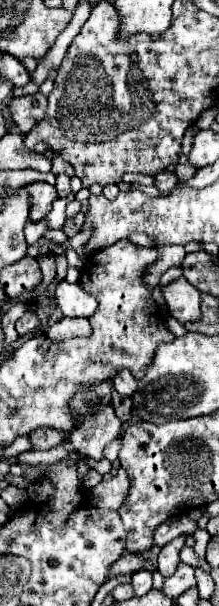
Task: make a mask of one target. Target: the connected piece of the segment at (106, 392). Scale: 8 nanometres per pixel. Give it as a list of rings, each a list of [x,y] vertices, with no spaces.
[[[104,380],[96,388],[82,388],[82,390],[78,390],[78,394],[72,398],[70,408],[72,408],[72,414],[76,418],[76,428],[74,428],[74,432],[68,434],[68,440],[74,444],[74,448],[82,456],[90,456],[94,460],[104,458],[102,456],[102,450],[114,438],[120,436],[120,428],[122,428],[122,422],[114,414],[114,408],[112,408],[112,382],[110,380]]]

